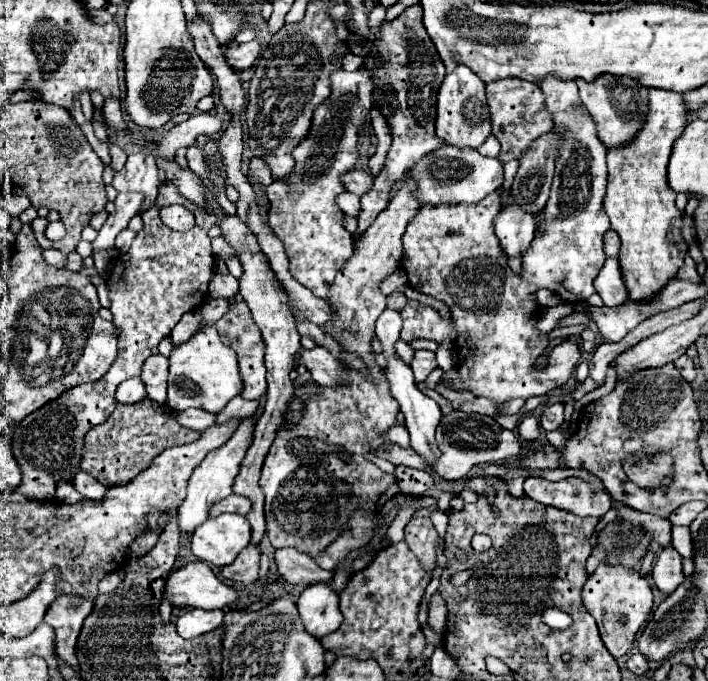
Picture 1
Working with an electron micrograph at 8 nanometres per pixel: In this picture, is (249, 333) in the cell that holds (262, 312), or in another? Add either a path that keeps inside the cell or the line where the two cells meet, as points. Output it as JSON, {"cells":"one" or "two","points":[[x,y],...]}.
{"cells":"two","points":[[243,301],[247,303],[251,316],[255,324],[260,328],[261,336],[265,341],[264,363],[268,384],[266,392]]}

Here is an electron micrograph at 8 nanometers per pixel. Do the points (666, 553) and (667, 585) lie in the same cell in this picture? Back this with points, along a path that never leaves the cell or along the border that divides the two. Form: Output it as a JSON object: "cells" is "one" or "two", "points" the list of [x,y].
{"cells":"one","points":[[663,569]]}

